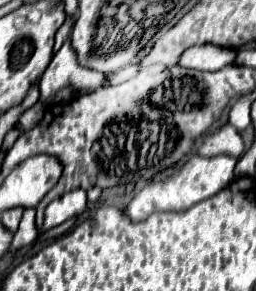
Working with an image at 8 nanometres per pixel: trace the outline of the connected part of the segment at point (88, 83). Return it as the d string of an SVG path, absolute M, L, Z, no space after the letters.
M65 41L41 77L41 101L51 103L55 97L55 91L69 87L69 85L75 87L77 91L93 89L93 87L101 85L103 79L105 79L103 73L79 67L71 43Z

